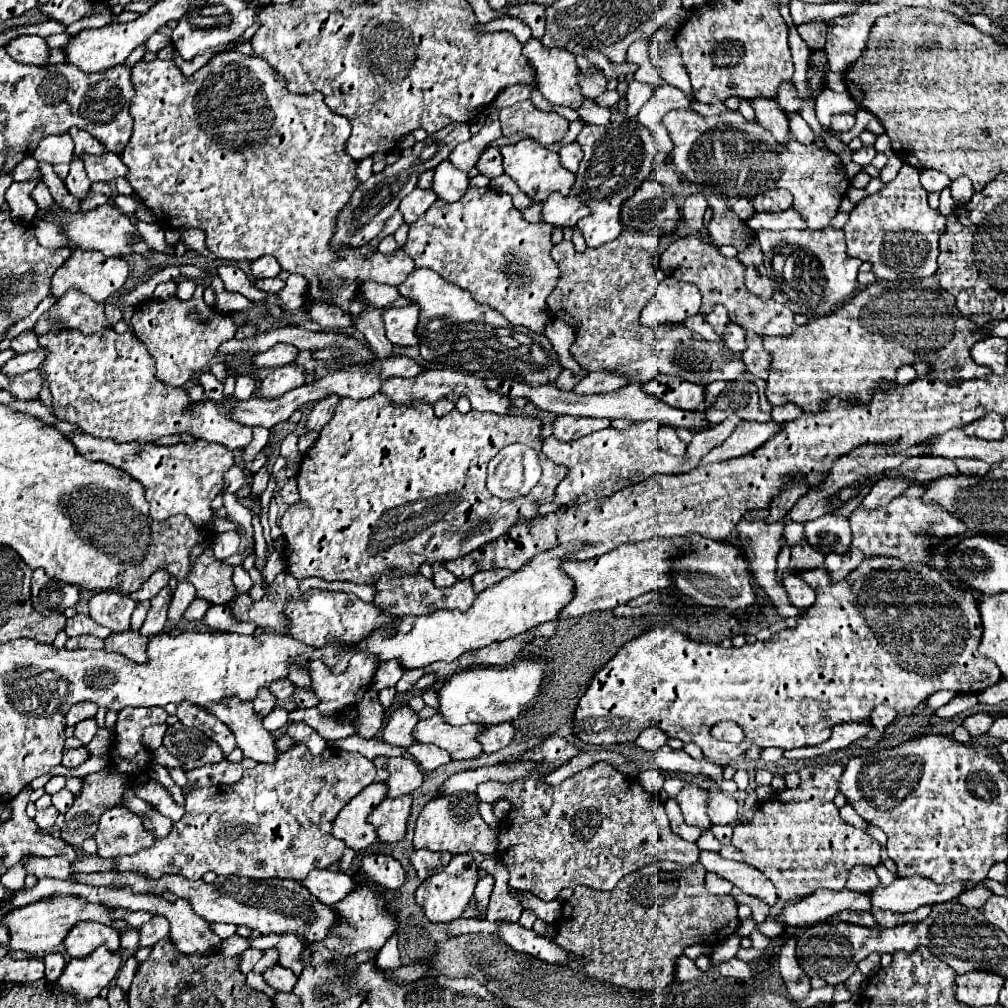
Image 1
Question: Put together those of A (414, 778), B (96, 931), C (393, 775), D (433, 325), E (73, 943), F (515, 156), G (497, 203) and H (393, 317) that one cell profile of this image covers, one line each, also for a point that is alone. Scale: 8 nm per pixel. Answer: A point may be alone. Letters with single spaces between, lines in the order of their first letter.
A C
B E
D
F
G
H

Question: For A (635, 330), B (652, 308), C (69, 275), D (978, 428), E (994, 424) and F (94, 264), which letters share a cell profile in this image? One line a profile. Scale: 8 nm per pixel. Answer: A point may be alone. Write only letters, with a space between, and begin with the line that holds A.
A
B
C F
D E

